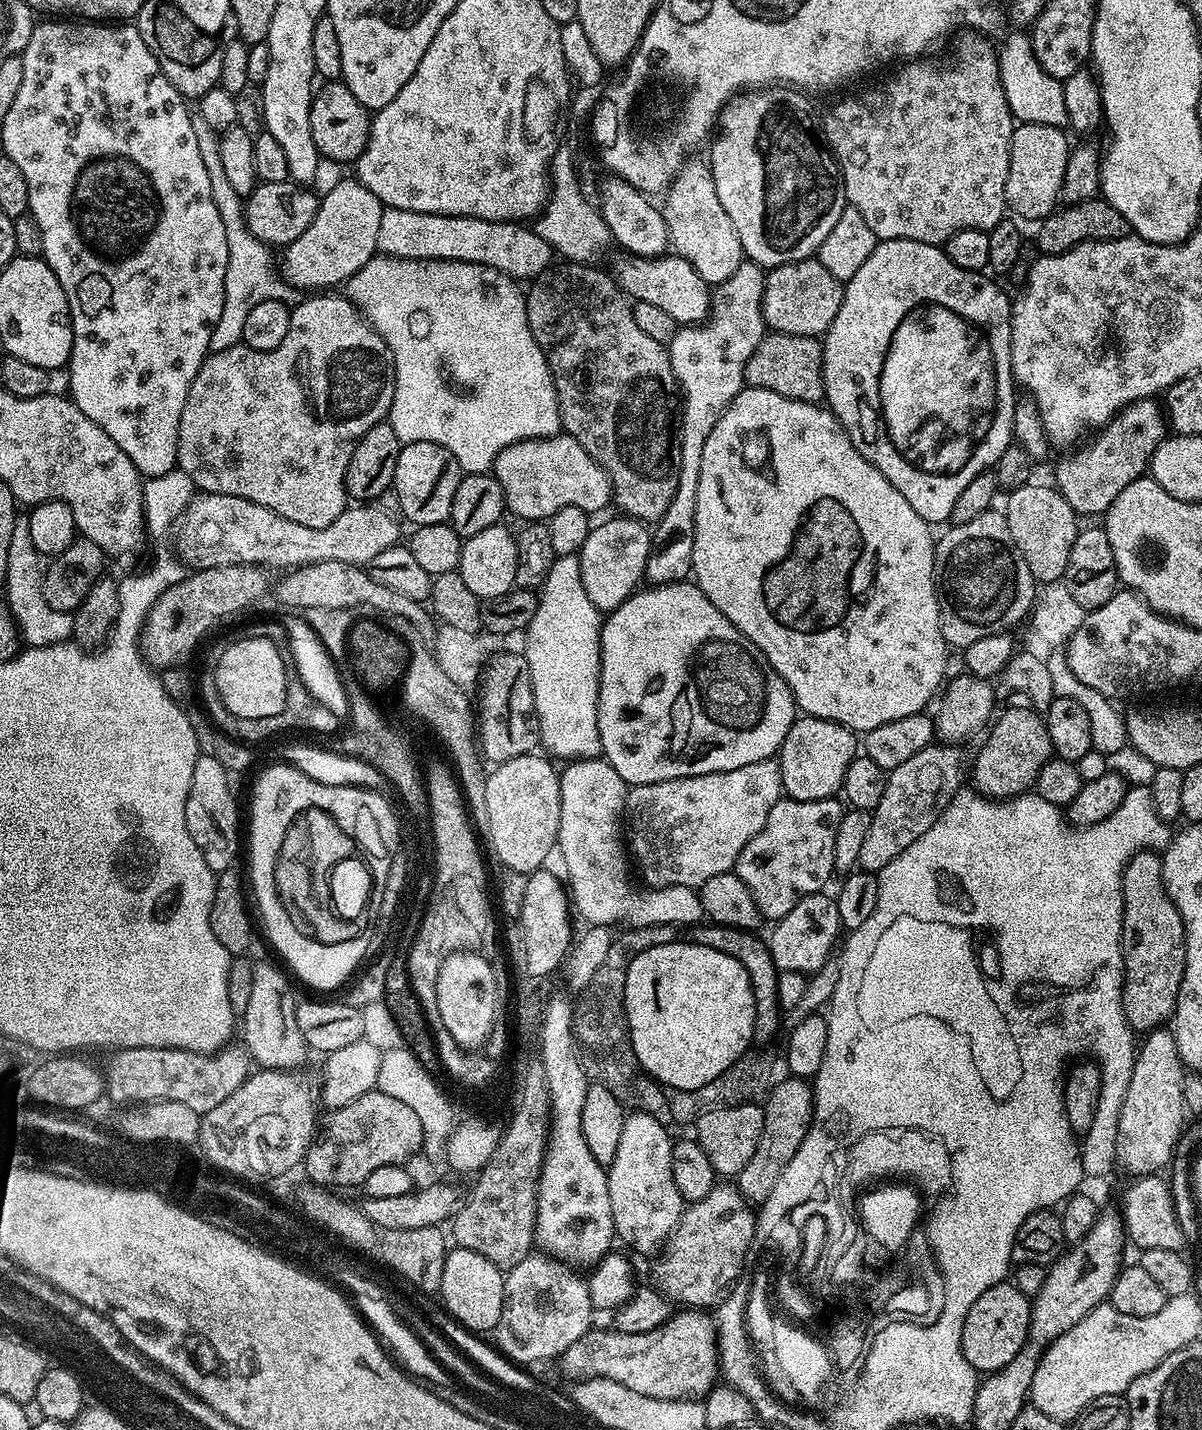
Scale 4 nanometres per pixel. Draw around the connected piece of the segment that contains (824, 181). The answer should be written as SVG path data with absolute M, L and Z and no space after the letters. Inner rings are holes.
M791 86L745 91L721 112L711 141L710 167L714 190L718 190L718 202L722 202L726 214L730 214L730 222L734 222L734 230L738 230L738 238L742 238L745 257L765 270L815 257L826 234L834 230L834 222L842 218L846 206L840 166L807 99L811 100L803 91Z

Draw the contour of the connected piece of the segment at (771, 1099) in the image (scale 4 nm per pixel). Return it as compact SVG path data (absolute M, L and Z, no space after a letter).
M787 1078L780 1085L769 1091L763 1105L764 1125L762 1138L758 1142L758 1150L746 1166L742 1166L740 1175L735 1177L735 1187L739 1188L749 1205L760 1206L768 1198L770 1190L778 1182L778 1176L794 1154L798 1154L798 1146L802 1146L802 1138L808 1133L812 1121L812 1085L804 1078Z

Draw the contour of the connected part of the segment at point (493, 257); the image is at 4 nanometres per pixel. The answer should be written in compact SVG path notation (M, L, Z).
M385 208L378 226L377 249L399 260L457 260L493 267L517 282L528 282L547 272L554 251L531 227L520 222L490 222L469 216L443 216L414 210Z

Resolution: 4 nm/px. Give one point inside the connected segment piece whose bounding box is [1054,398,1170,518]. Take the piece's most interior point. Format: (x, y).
(1121, 452)

